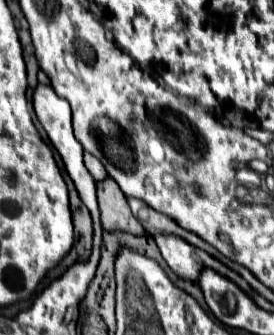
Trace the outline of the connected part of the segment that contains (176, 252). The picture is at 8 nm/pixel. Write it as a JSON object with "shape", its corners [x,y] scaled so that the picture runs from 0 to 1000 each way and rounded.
{"shape":[[[569,707],[569,731],[613,785],[613,797],[664,833],[715,845],[730,803],[788,803],[810,809],[803,785],[788,785],[759,755],[686,731],[650,707]]]}

